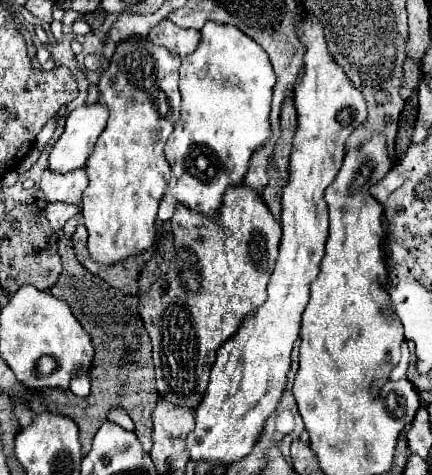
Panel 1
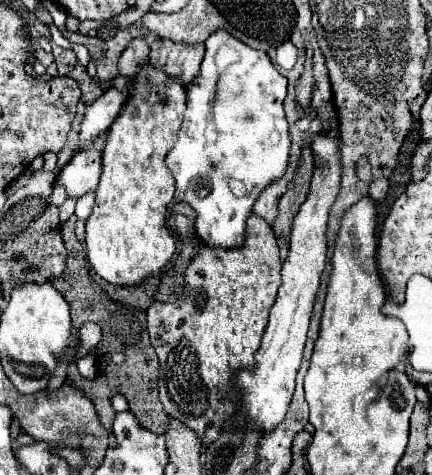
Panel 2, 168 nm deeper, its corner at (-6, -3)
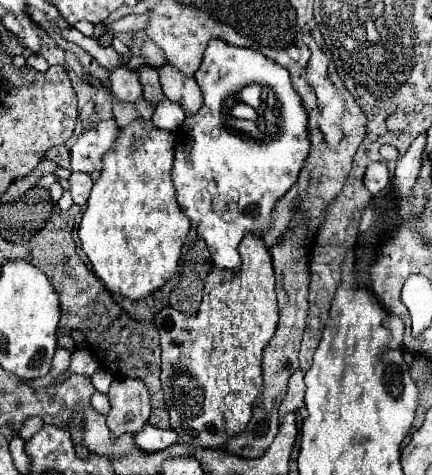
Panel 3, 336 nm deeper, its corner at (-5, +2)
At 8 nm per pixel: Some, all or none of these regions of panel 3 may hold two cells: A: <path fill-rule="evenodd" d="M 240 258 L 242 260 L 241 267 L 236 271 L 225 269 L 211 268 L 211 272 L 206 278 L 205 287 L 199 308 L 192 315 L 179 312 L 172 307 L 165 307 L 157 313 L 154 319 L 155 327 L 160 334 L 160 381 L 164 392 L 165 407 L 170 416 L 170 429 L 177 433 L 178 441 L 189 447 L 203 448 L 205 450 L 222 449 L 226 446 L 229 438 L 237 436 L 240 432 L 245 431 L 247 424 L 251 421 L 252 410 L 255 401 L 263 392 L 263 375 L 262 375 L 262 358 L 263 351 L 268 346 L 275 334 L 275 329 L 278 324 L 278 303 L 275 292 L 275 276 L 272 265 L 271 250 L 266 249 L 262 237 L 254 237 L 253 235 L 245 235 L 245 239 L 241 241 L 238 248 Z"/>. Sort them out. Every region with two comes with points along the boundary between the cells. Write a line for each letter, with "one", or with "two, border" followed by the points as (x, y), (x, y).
A: one

